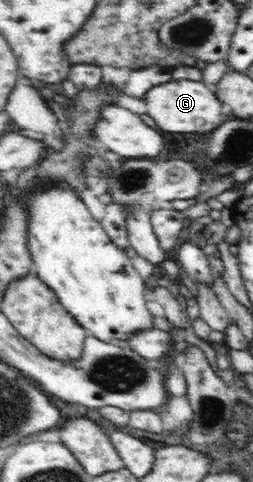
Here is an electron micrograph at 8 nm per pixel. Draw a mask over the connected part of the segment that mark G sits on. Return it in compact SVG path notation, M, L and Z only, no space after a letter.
M174 79L152 85L141 97L147 107L146 114L168 133L206 133L221 126L228 117L222 113L222 102L217 98L213 87L200 79Z

